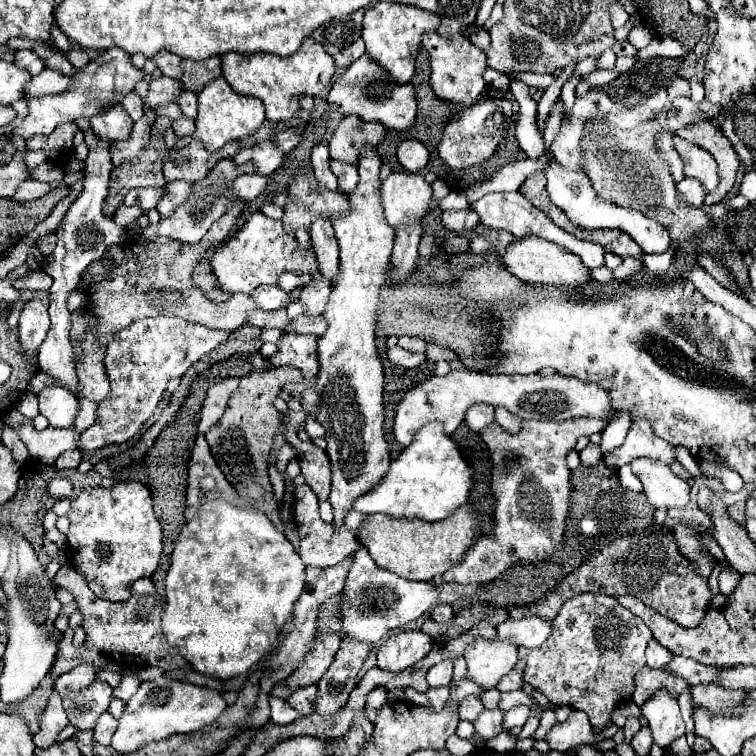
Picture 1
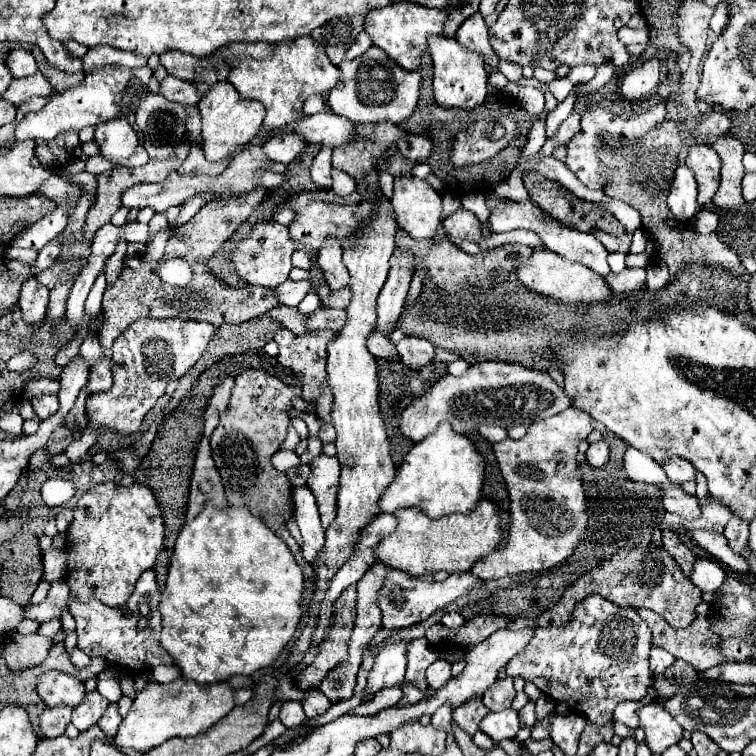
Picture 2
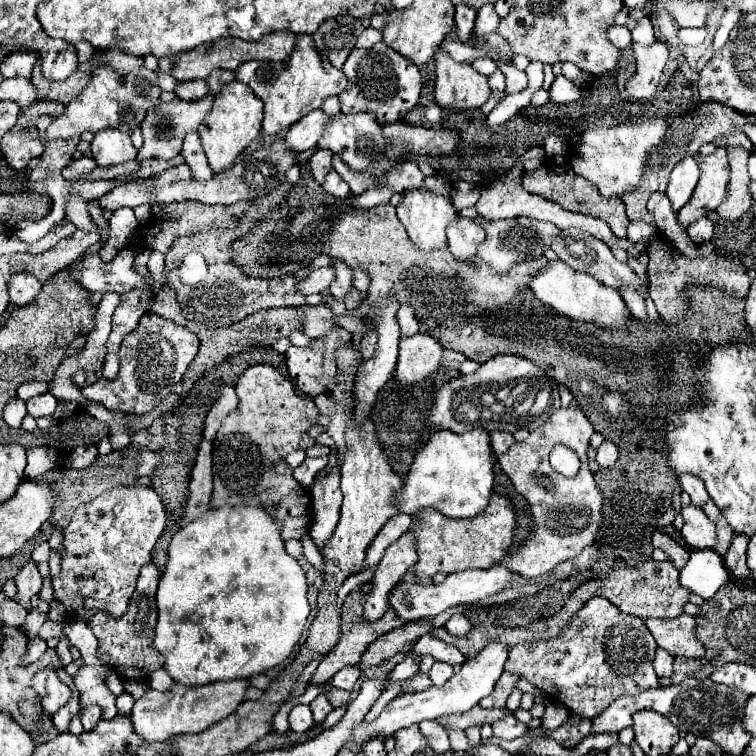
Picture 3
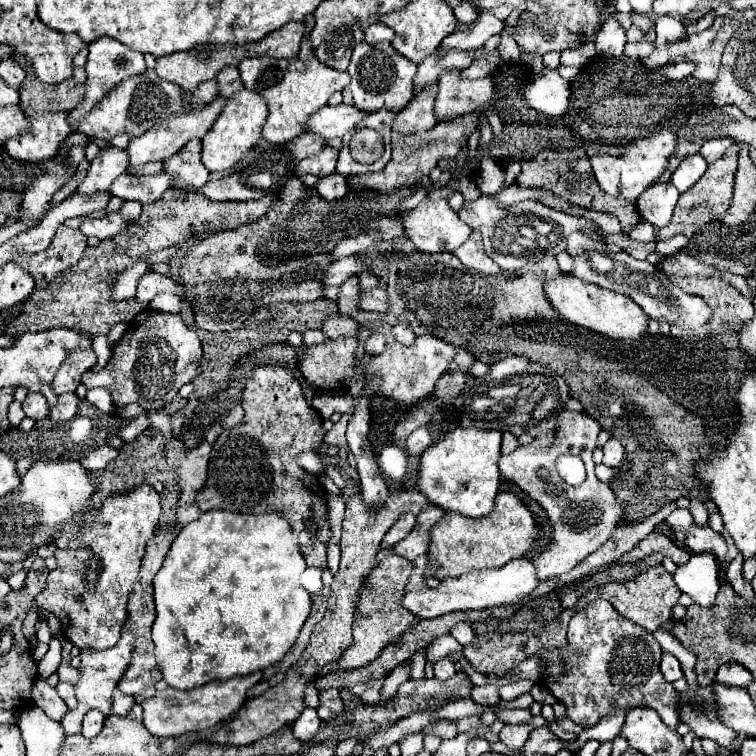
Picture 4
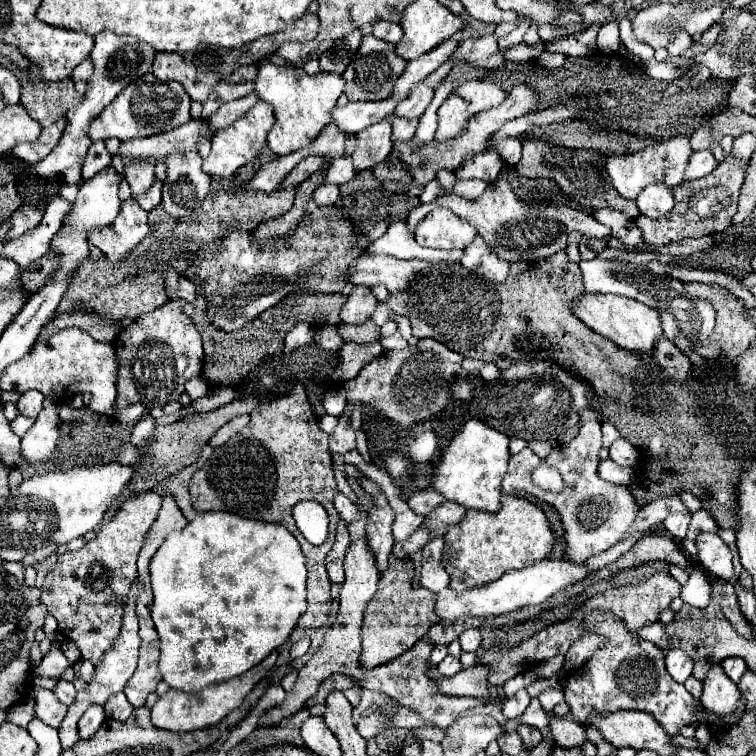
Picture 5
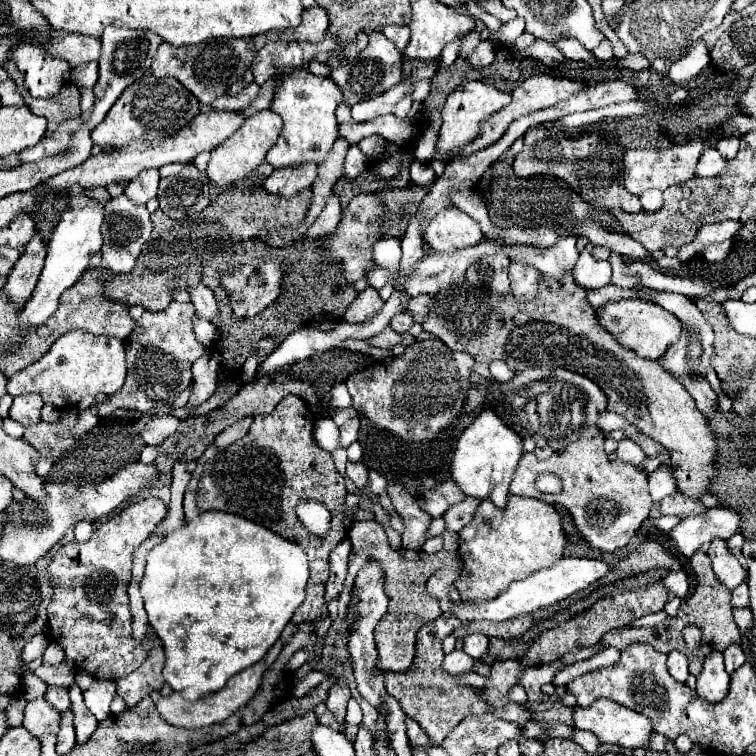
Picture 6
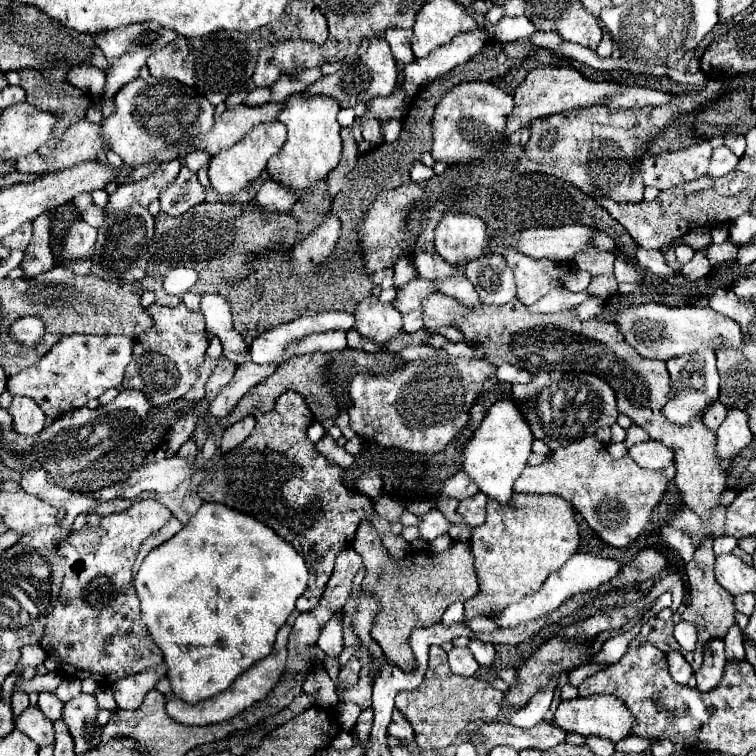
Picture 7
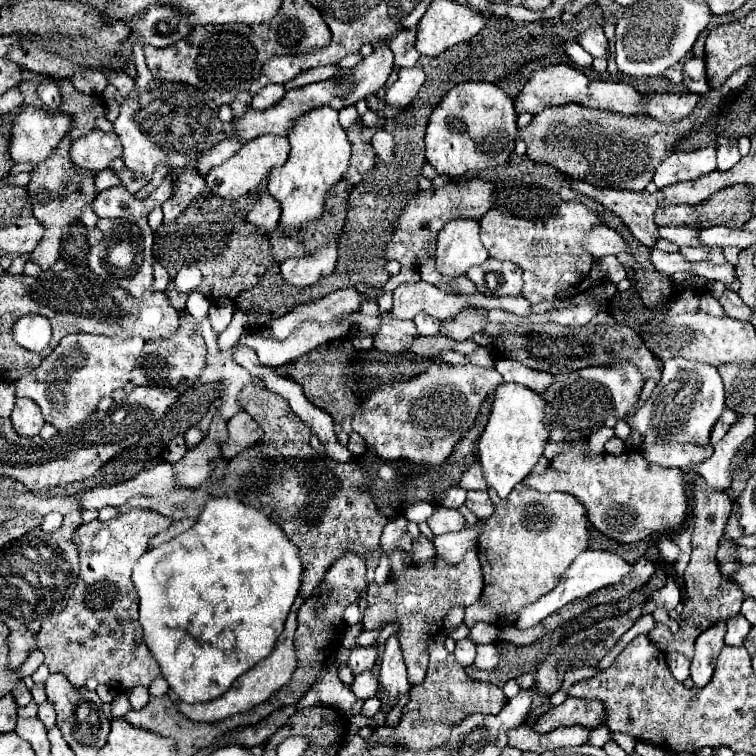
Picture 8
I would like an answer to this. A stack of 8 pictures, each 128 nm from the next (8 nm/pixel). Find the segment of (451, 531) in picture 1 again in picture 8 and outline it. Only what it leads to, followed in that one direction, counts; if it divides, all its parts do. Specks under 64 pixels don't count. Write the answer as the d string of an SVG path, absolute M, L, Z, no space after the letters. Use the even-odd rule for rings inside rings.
M518 484L506 500L500 500L496 492L490 492L490 500L494 504L494 514L486 520L482 520L482 534L478 536L478 558L484 572L484 590L478 602L472 606L466 606L464 624L472 628L476 622L490 622L494 626L508 626L512 620L516 620L520 608L536 602L540 596L550 592L564 570L572 564L572 560L588 548L588 518L584 512L584 506L570 494L552 492L552 494L540 494L524 484Z

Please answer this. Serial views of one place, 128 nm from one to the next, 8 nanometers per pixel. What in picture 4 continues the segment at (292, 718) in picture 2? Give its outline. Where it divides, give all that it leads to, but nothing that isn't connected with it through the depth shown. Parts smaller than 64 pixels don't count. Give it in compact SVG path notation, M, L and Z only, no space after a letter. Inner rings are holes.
M304 708L300 712L300 716L292 722L292 730L294 730L294 736L298 740L310 740L310 738L314 738L316 732L318 732L318 728L320 728L320 718L318 718L318 714L316 714L314 708Z

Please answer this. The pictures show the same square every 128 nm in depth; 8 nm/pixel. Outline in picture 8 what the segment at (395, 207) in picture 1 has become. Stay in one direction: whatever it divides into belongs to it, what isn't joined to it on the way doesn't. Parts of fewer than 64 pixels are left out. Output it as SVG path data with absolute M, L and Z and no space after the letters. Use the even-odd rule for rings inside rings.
M450 220L438 232L436 262L440 272L448 276L466 274L470 266L482 264L488 250L480 242L480 224L476 220Z

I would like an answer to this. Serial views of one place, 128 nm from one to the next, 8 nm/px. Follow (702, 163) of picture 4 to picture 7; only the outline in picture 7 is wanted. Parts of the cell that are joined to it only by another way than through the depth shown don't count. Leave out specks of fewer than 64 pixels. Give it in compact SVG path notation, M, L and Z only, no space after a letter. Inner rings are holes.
M718 146L714 152L712 152L712 158L710 158L710 166L708 166L708 176L726 176L730 170L734 170L734 166L738 164L738 156L734 156L726 146Z

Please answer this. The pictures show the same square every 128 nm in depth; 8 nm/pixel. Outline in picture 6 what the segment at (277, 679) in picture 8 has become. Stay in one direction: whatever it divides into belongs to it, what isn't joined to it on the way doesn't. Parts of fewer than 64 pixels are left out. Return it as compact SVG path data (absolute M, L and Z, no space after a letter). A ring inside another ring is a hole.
M278 640L270 650L268 654L264 656L264 660L260 660L258 664L254 664L252 668L244 670L244 672L238 672L236 676L232 676L232 680L228 680L228 684L220 690L220 692L212 692L210 696L202 696L200 700L196 702L188 702L184 700L184 696L180 696L178 692L172 692L170 696L164 696L156 702L156 710L158 714L170 724L170 726L178 726L178 728L204 728L204 726L212 726L212 724L218 724L222 720L226 720L228 716L232 716L238 708L242 708L258 690L260 682L262 682L262 674L264 670L278 658L282 650L282 642Z

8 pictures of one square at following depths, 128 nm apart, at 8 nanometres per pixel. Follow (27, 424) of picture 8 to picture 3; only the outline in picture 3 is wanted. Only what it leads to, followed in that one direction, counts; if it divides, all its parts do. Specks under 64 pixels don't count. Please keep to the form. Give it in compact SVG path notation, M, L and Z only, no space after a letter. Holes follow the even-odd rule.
M48 392L48 394L40 394L40 396L34 396L26 402L28 406L28 414L34 416L34 418L40 418L40 416L52 416L56 406L58 406L58 400Z

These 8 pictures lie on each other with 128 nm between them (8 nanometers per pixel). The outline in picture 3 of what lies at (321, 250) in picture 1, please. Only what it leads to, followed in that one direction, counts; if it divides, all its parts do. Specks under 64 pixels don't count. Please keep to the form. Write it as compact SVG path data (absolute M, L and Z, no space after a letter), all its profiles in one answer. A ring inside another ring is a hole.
M332 258L332 264L330 266L336 272L334 282L330 284L330 294L340 300L344 296L344 292L348 292L348 288L352 286L352 270L340 258Z

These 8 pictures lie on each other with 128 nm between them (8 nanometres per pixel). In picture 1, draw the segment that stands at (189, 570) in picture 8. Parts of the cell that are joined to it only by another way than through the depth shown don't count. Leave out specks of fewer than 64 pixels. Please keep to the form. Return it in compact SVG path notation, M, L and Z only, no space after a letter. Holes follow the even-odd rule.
M216 498L198 510L198 514L182 528L174 544L166 574L166 610L162 616L162 632L196 672L220 680L244 674L274 646L278 646L284 626L292 620L294 602L304 590L304 570L306 564L294 550L292 542L268 520L264 512L232 506L226 500ZM206 512L214 514L214 526L200 526L200 516Z

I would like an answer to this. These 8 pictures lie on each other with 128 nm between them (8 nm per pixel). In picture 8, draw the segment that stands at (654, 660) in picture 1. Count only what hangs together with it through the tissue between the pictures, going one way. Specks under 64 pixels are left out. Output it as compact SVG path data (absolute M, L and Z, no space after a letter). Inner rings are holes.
M678 652L668 654L668 666L678 682L684 682L690 676L690 660L684 654L678 654Z

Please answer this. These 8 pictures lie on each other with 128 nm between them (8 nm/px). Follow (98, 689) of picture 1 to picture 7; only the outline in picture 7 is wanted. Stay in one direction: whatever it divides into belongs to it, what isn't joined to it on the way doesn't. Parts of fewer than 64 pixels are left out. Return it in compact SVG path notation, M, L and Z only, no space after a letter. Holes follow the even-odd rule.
M80 692L76 698L66 702L62 720L68 724L76 744L76 754L84 754L98 746L100 726L96 724L96 698L94 694Z

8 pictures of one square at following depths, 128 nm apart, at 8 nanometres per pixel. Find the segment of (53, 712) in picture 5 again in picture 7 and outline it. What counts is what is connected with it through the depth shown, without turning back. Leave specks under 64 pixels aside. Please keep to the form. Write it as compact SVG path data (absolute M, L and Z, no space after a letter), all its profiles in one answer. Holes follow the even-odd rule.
M28 706L18 718L16 718L16 728L30 736L32 740L38 742L40 748L48 746L54 742L54 722L44 718L42 710L38 706Z

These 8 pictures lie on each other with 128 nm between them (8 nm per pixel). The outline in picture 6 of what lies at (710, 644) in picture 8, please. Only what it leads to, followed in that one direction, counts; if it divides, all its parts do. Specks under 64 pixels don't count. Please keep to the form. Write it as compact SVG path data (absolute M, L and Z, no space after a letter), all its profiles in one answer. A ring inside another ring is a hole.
M714 652L704 662L704 668L698 676L698 688L696 694L712 704L722 702L730 688L730 676L724 670L724 656L720 652Z

